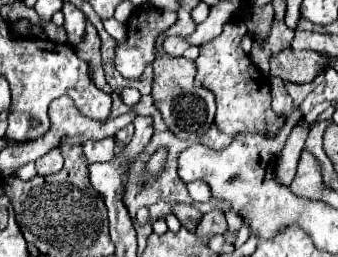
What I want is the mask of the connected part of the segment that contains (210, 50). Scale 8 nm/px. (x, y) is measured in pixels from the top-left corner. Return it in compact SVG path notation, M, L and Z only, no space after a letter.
M244 21L228 23L216 39L200 45L198 59L196 59L196 81L214 93L216 107L218 107L216 125L222 133L234 137L238 133L266 131L270 137L274 137L278 129L282 129L282 125L286 123L286 117L276 115L272 111L268 81L240 47L240 41L246 33L248 29Z

